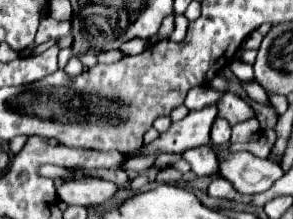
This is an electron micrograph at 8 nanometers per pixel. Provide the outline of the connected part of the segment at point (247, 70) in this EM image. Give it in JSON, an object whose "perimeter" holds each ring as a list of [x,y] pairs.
{"perimeter":[[[235,60],[229,68],[231,68],[231,72],[233,72],[239,80],[251,80],[251,78],[253,78],[253,68],[251,68],[251,64],[245,64],[245,62],[241,62],[241,60]]]}

